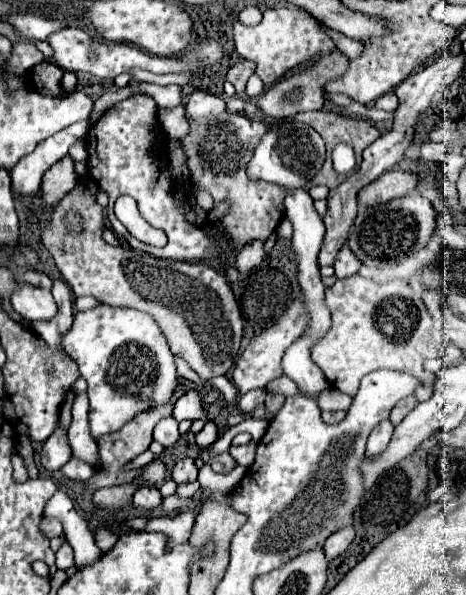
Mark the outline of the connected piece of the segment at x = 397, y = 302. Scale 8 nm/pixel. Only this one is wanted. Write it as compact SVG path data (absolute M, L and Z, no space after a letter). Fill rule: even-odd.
M354 274L346 280L336 280L336 284L326 290L326 304L332 312L332 328L326 334L326 338L322 338L318 344L314 344L312 360L320 366L320 370L324 372L324 376L328 378L328 382L334 388L338 388L340 392L344 392L348 396L356 396L360 380L368 372L374 372L380 368L414 374L414 378L418 378L422 382L422 386L426 386L426 388L434 386L436 378L424 378L424 370L422 370L424 360L416 350L416 344L420 342L418 340L418 316L420 316L418 304L422 304L422 300L414 294L414 290L410 288L408 282L394 280L388 284L378 284L360 274Z

